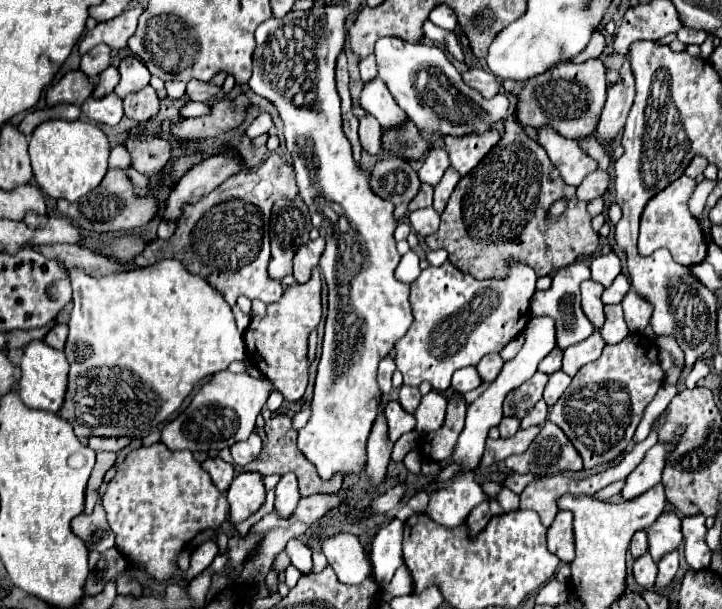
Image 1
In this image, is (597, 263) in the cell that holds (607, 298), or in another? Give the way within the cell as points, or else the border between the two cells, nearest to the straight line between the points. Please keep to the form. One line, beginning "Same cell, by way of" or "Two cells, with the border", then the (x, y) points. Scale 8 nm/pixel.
Two cells, with the border (605, 289), (610, 284), (613, 284), (614, 280), (617, 279), (617, 277), (621, 273)

